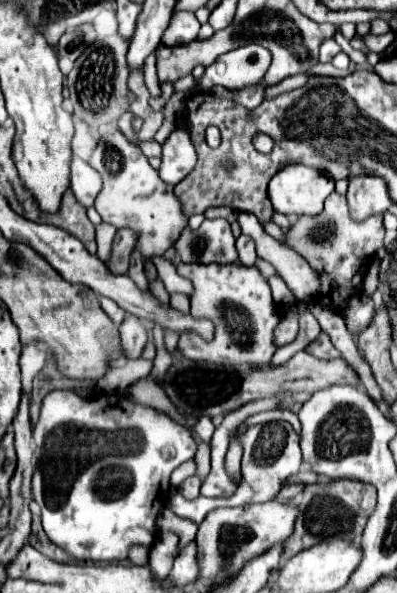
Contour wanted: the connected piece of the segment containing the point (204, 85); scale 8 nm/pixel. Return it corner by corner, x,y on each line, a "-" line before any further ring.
256,43
220,55
206,67
204,75
196,79
198,91
210,91
214,85
226,89
240,89
262,81
270,67
270,51

